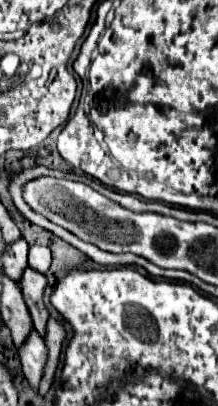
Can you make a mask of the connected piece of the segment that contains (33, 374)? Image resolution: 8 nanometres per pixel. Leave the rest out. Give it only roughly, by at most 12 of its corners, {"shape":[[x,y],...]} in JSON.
{"shape":[[32,328],[18,348],[22,372],[36,390],[44,368],[44,340]]}

